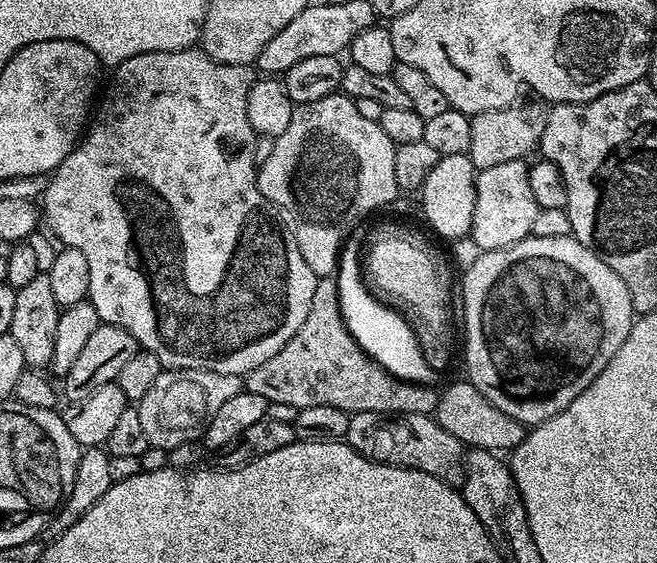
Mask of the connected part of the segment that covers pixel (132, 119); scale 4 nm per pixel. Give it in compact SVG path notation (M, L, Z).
M193 46L173 52L134 54L134 58L126 58L126 62L115 65L113 72L116 73L108 89L107 84L103 89L82 139L48 176L42 197L43 223L44 220L48 223L49 230L61 240L59 243L63 247L78 250L86 257L90 265L87 301L94 306L100 323L113 324L129 332L137 345L143 351L154 354L165 369L197 368L247 377L248 373L262 366L262 362L274 358L274 354L278 354L278 350L282 350L282 346L298 334L302 322L306 322L306 314L310 314L310 302L314 302L314 286L318 279L314 270L306 266L306 258L302 258L298 242L282 223L277 209L256 185L258 165L254 158L254 142L257 135L250 126L250 118L246 118L246 98L250 86L258 79L257 69L250 64L223 64Z

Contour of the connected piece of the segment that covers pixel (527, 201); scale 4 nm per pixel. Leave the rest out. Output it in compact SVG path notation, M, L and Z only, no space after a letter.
M515 160L477 171L476 201L470 235L483 251L497 252L499 248L509 248L532 235L534 214L538 214L541 208L534 202L528 169L529 165L524 160Z

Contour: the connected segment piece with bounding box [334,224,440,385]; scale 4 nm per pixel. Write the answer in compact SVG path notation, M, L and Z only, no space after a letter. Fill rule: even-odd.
M359 224L348 235L340 252L339 266L334 277L339 290L339 304L343 320L360 346L368 356L374 358L388 372L400 380L419 384L437 383L440 376L427 364L417 338L399 312L381 303L366 289L362 279L360 242L364 240L365 225Z

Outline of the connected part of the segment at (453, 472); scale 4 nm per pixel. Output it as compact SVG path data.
M353 412L348 417L346 443L360 456L374 464L389 464L392 468L409 468L453 486L463 485L466 445L454 434L442 430L431 415L389 414L387 412Z

